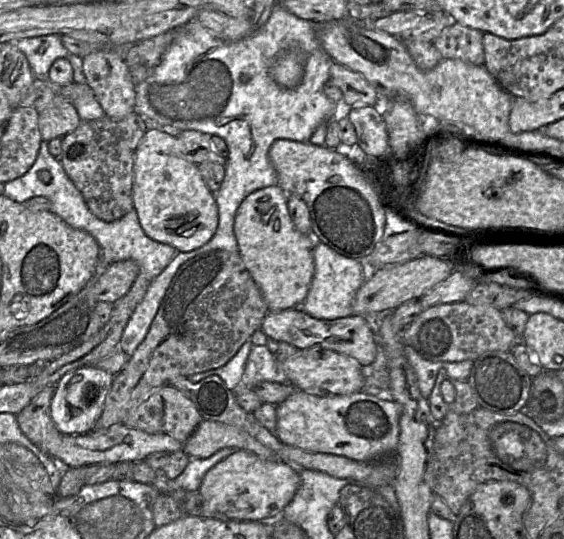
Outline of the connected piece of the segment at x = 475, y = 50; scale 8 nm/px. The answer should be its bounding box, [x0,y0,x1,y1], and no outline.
[432,22,485,66]

